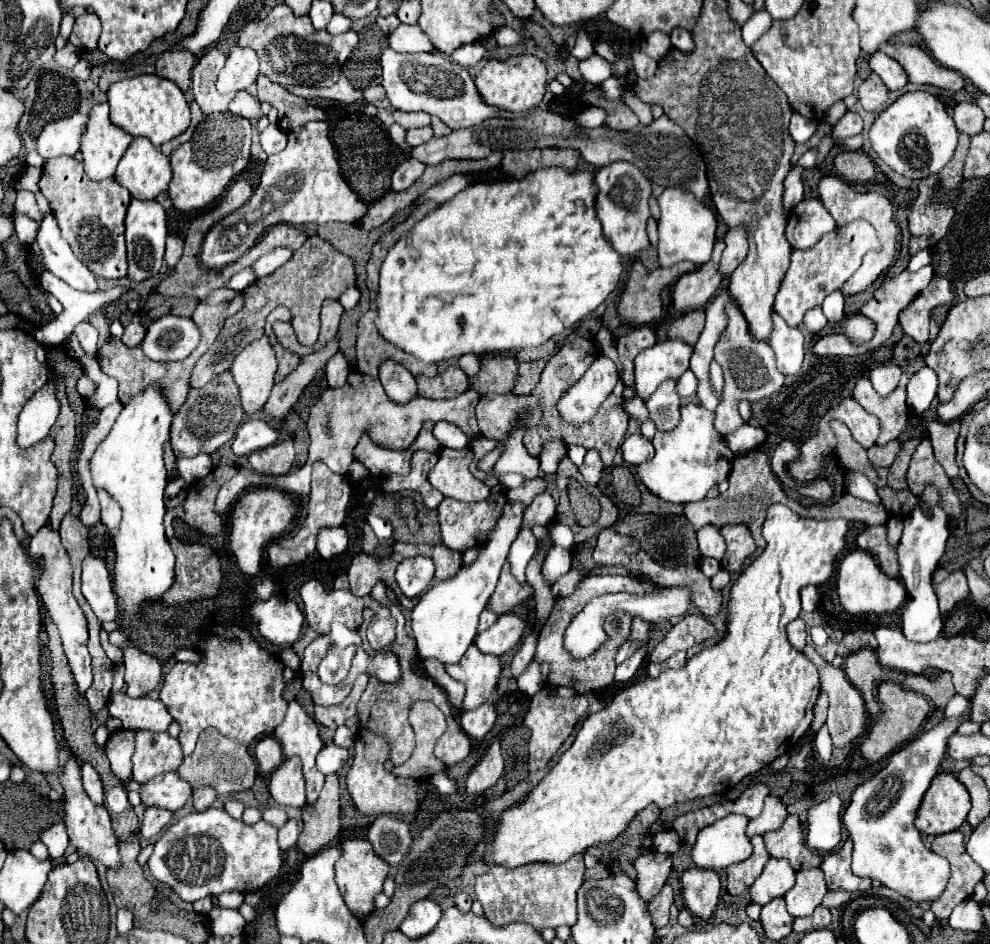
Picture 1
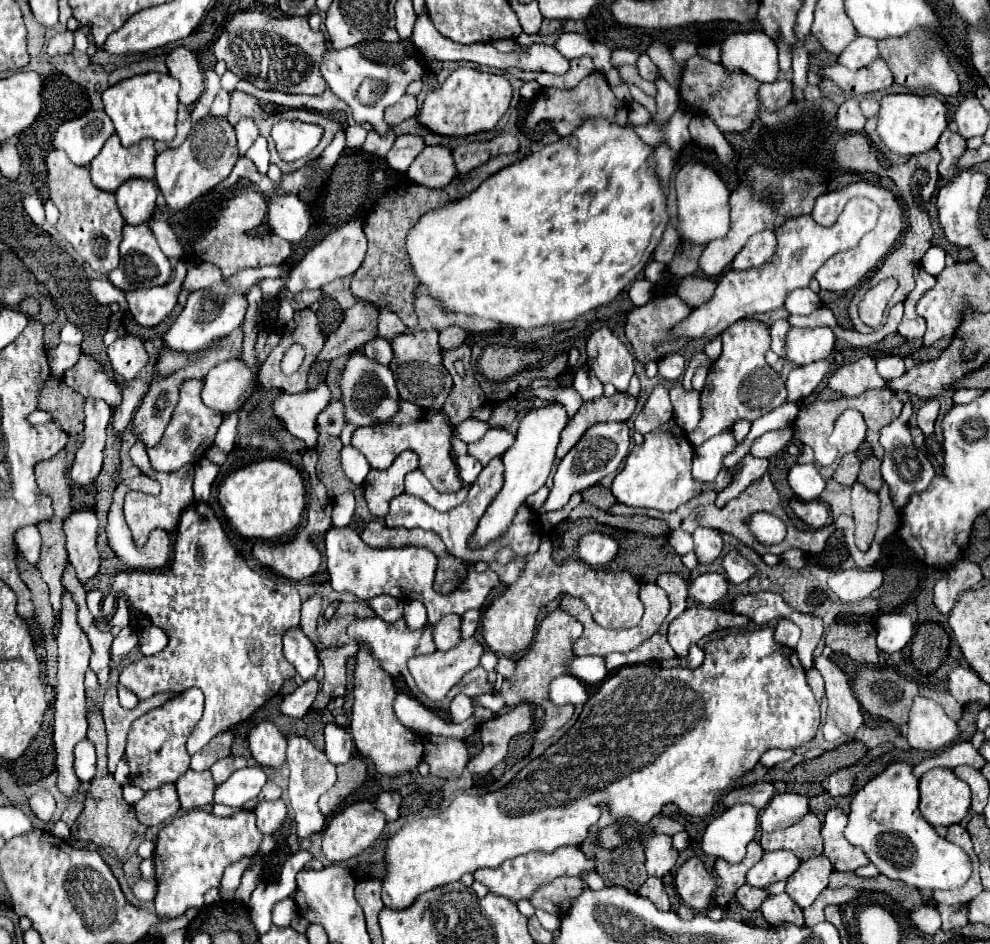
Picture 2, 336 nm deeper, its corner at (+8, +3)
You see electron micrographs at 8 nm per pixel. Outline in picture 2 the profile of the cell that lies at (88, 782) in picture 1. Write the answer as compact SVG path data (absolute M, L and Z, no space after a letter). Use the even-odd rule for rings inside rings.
M80 741L74 747L74 771L80 781L90 781L96 771L96 753L90 741Z

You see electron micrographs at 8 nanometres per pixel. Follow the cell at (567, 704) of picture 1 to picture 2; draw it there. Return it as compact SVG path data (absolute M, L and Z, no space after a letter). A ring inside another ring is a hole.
M554 609L548 613L548 617L540 623L538 631L536 631L536 637L534 637L534 643L530 647L530 651L518 661L516 665L516 671L512 673L512 677L504 679L502 681L502 687L500 687L500 695L504 697L504 703L506 707L514 707L514 703L538 703L544 707L546 711L546 721L544 721L544 727L536 733L534 741L544 741L548 737L554 735L554 731L558 731L574 713L574 705L554 705L550 703L550 697L548 697L548 687L550 683L554 681L556 675L568 675L568 663L574 659L574 653L572 653L572 645L574 641L582 635L582 623L576 621L574 617L570 617L566 611L562 609Z

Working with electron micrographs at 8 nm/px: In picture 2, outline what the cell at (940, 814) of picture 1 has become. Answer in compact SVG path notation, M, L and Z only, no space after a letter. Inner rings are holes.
M936 767L920 777L920 813L930 825L964 821L970 811L970 787L950 769Z

